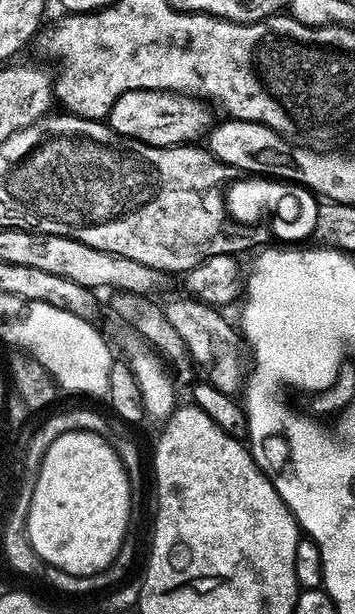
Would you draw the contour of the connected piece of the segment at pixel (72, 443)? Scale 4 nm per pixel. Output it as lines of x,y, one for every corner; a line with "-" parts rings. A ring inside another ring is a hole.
64,432
47,449
37,471
28,516
28,544
42,564
58,567
72,575
94,575
113,564
113,559
126,542
125,530
129,527
129,510
133,507
134,492
128,474
108,438
95,432

